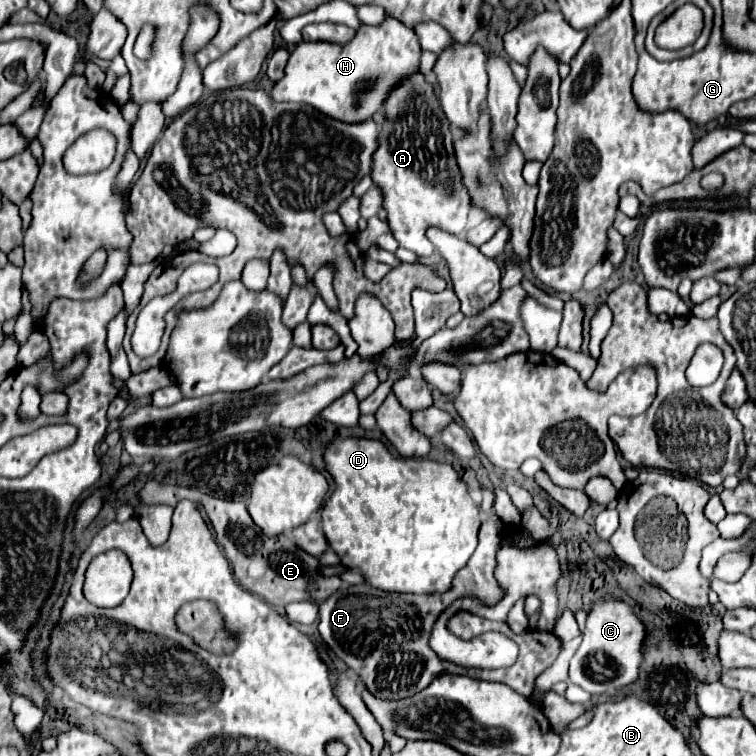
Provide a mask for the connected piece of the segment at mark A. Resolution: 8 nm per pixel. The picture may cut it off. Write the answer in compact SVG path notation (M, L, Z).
M414 73L410 79L400 83L386 99L384 111L388 115L388 123L384 125L380 145L374 153L372 179L384 191L384 209L388 211L388 223L400 247L414 251L418 257L428 257L432 253L432 245L426 237L426 229L438 227L450 235L460 235L466 227L468 213L472 209L470 193L462 183L462 175L454 157L450 125L440 109L434 85L426 81L422 73Z

